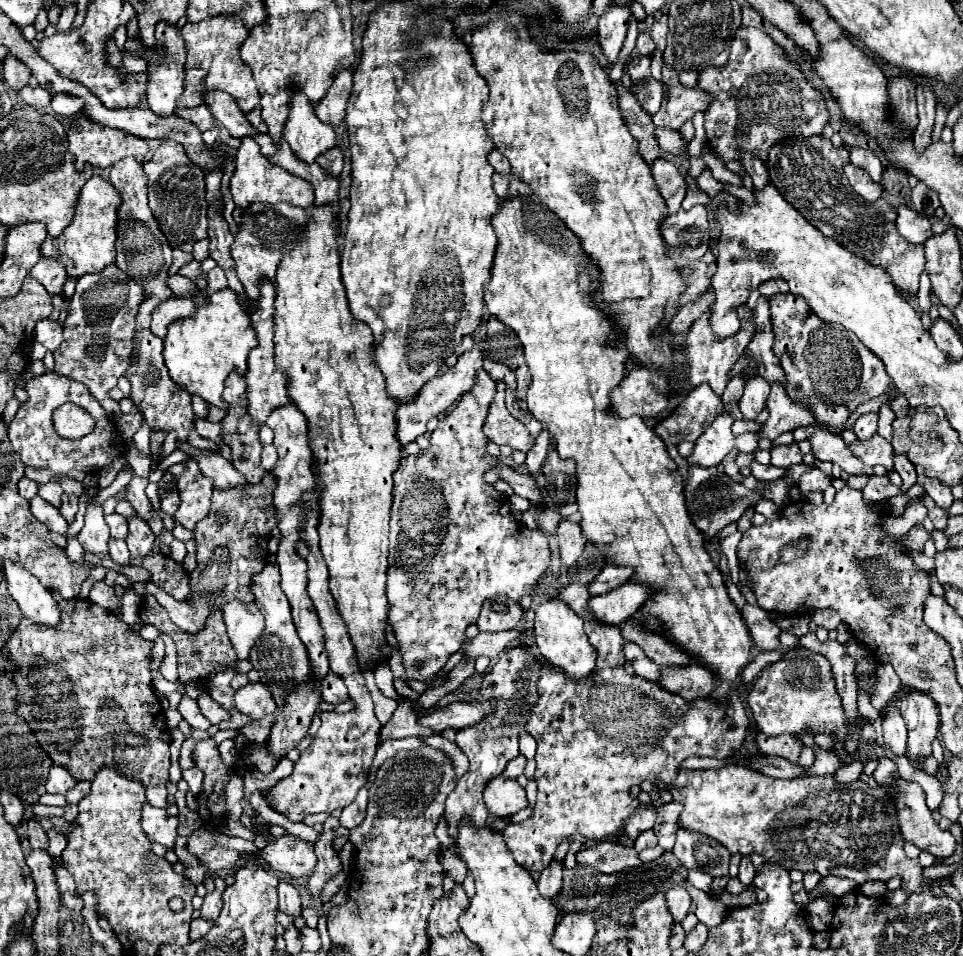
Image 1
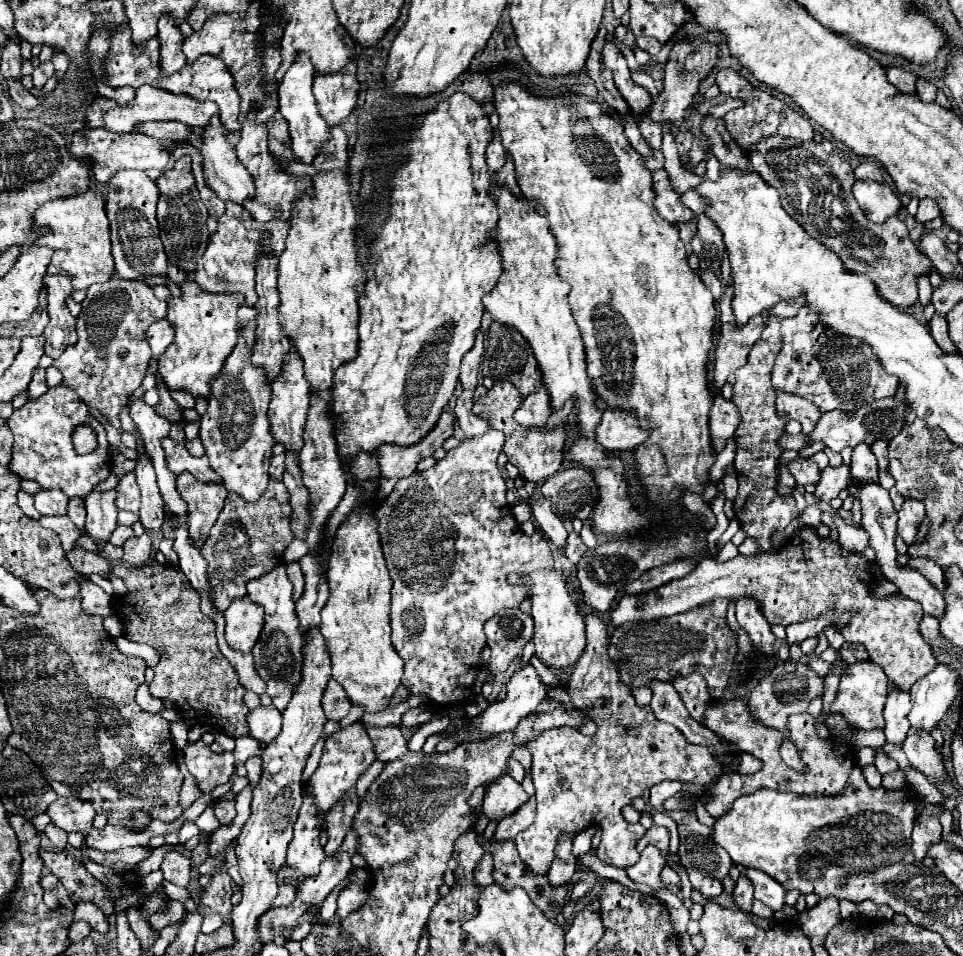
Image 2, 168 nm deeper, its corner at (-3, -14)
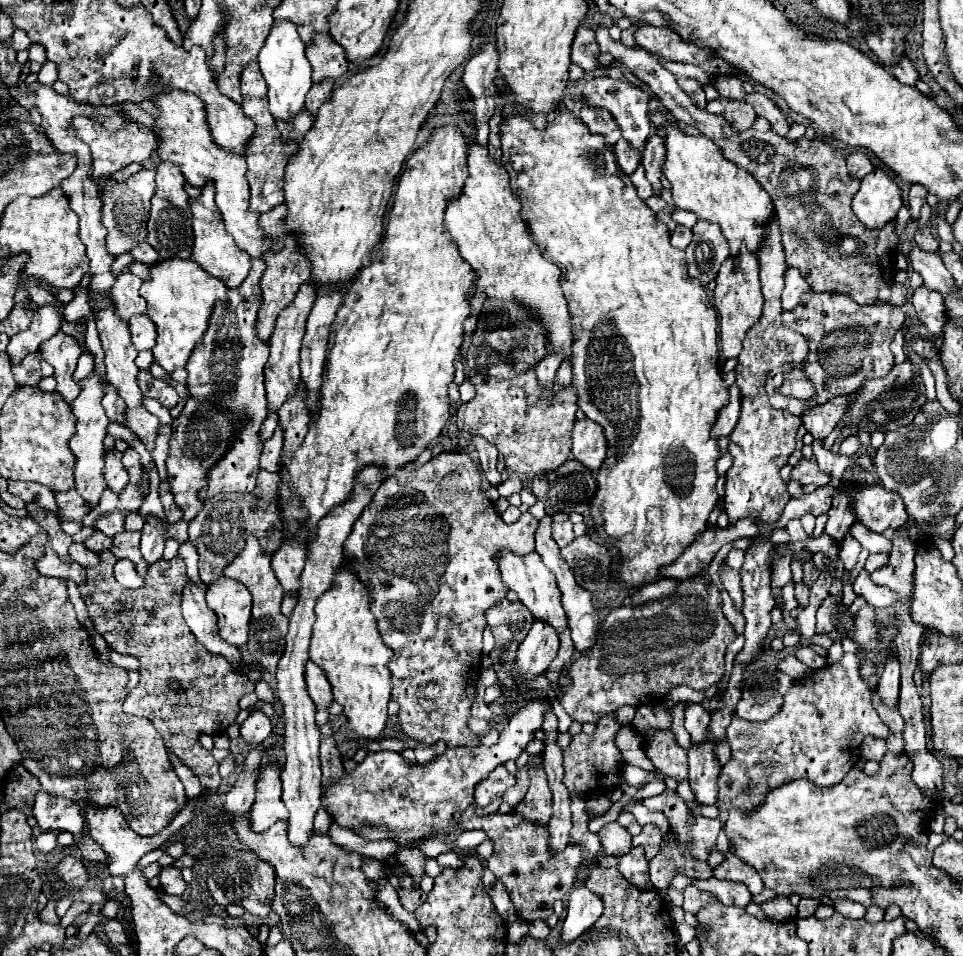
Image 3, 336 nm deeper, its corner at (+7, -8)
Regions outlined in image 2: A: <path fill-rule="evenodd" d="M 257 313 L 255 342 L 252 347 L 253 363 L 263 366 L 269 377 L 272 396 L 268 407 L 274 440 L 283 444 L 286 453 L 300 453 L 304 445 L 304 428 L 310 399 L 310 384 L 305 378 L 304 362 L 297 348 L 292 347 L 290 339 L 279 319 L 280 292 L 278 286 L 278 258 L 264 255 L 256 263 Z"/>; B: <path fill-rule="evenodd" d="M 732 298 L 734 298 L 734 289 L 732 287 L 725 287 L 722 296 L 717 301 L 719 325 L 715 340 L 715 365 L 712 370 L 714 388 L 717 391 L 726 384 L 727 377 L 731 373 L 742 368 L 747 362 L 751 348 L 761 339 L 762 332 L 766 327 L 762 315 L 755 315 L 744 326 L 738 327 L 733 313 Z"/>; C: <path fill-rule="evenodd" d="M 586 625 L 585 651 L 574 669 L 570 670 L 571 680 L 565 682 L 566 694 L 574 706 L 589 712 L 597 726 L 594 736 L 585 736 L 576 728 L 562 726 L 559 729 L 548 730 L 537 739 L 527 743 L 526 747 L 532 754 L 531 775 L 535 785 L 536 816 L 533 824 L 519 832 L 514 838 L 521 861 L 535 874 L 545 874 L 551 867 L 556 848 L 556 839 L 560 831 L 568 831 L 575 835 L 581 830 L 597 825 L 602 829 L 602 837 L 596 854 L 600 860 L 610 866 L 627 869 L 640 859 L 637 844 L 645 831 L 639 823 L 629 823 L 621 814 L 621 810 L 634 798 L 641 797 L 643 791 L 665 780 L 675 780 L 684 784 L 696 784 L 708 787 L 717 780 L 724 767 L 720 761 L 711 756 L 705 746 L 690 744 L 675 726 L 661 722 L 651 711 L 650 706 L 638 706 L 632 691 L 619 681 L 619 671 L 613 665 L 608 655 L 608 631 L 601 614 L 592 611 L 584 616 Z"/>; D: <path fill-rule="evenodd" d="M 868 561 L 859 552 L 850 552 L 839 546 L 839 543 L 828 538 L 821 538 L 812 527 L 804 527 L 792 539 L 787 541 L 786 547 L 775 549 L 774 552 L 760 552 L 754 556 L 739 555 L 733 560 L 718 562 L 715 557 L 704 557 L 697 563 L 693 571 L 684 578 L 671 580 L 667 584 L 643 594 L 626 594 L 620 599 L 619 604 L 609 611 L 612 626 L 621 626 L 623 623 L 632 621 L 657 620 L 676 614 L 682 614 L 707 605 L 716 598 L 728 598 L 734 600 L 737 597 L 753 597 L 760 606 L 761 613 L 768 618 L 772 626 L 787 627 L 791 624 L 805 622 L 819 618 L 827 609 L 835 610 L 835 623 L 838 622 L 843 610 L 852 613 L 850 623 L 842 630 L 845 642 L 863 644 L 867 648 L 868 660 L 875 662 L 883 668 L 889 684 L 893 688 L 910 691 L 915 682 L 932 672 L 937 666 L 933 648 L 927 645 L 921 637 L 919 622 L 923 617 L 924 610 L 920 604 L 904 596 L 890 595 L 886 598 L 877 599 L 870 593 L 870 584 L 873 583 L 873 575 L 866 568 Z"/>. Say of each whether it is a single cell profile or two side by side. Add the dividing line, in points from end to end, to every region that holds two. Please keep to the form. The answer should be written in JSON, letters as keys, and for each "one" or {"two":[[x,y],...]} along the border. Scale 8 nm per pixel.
{"A":{"two":[[292,347],[282,356],[280,369],[271,383]]},"B":"one","C":"one","D":"one"}

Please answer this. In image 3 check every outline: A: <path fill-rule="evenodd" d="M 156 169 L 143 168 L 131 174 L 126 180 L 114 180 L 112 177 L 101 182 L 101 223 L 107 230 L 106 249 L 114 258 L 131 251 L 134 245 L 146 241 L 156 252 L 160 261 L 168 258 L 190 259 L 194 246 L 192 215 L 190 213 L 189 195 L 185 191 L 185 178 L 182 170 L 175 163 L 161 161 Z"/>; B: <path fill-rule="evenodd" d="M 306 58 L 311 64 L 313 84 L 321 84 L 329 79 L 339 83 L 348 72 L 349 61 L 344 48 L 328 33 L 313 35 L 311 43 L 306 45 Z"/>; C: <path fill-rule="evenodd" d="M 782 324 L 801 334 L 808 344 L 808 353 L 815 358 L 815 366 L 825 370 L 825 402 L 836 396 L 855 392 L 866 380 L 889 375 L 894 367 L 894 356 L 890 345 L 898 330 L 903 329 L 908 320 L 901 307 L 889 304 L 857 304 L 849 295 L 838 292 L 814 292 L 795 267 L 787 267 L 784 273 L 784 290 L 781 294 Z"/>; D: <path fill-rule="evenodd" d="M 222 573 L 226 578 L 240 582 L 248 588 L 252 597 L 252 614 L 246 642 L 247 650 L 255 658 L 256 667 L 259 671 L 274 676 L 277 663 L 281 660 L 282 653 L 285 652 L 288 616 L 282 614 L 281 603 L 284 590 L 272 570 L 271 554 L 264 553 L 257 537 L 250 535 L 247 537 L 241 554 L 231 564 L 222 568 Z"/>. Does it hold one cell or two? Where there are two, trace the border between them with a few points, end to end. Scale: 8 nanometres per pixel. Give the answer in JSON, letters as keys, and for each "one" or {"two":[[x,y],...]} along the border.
{"A":{"two":[[156,169],[156,185],[150,199],[146,224],[146,241]]},"B":"one","C":{"two":[[809,291],[791,309],[782,311]]},"D":"one"}

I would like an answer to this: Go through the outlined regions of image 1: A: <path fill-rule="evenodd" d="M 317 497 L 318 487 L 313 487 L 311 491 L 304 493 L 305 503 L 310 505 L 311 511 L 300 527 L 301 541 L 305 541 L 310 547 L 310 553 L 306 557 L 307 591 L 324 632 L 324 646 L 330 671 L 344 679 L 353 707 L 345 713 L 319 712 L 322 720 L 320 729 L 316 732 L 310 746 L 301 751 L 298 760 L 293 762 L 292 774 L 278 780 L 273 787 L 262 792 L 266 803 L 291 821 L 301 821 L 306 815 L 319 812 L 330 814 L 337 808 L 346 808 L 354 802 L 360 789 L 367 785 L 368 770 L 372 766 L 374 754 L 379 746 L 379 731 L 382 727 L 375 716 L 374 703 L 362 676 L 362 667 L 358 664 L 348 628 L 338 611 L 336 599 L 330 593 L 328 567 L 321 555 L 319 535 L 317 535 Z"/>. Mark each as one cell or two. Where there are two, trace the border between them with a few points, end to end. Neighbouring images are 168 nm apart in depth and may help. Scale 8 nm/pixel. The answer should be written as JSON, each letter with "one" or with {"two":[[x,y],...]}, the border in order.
{"A":"one"}

